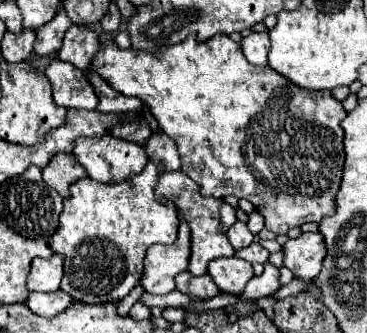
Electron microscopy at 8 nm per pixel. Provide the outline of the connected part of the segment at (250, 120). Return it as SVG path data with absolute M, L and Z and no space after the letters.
M215 35L209 41L197 43L193 37L187 37L185 41L181 41L179 45L161 49L159 53L151 55L151 53L135 53L133 49L119 49L113 41L107 41L105 45L101 45L101 49L97 51L97 57L93 57L93 69L119 93L127 95L127 97L139 97L143 99L151 113L155 115L159 127L163 129L163 133L167 133L179 149L179 157L181 157L181 171L185 175L189 175L193 181L197 181L201 185L201 195L213 195L213 197L225 197L225 195L235 195L239 199L249 199L255 209L265 217L265 227L279 233L287 233L291 227L301 227L307 221L315 221L321 223L321 219L329 217L335 213L335 195L339 191L341 185L341 175L343 175L343 163L345 163L345 155L343 155L343 129L341 129L341 119L347 115L341 101L337 101L331 91L309 91L309 89L301 89L295 83L289 83L289 79L281 77L277 71L273 71L269 65L265 67L255 67L251 65L243 51L241 45L235 43L229 35Z

